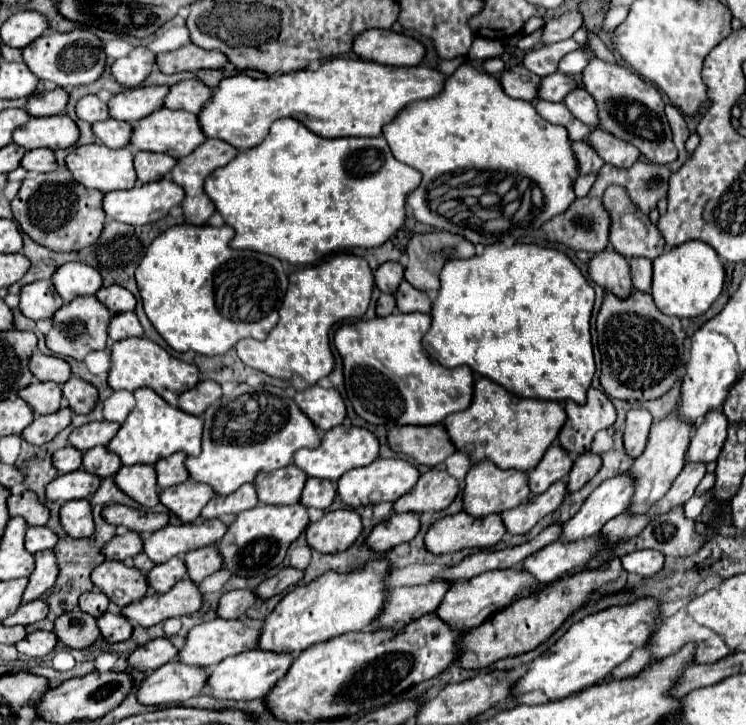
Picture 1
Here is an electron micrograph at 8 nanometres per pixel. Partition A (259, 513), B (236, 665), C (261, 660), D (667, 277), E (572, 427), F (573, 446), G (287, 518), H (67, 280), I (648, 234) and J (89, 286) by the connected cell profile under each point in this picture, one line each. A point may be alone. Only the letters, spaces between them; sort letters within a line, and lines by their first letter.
A G
B C
D
E F
H J
I

